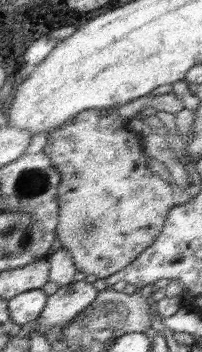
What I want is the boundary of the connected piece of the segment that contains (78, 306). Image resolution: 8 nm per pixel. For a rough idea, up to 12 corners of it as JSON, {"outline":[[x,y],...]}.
{"outline":[[73,281],[48,296],[35,332],[71,324],[93,304],[93,283]]}

